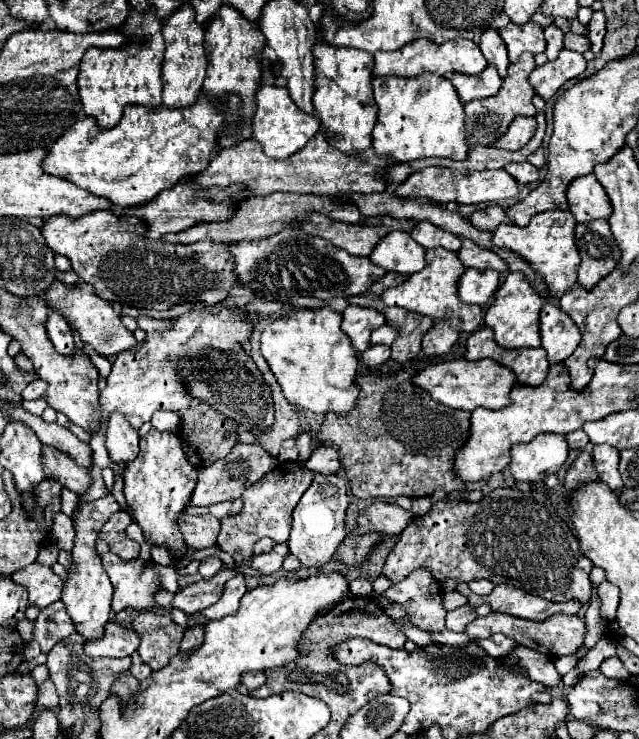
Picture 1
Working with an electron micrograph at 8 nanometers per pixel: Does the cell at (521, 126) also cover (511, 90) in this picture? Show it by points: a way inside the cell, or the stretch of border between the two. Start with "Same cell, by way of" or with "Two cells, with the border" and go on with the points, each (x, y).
Two cells, with the border (491, 146), (496, 139), (499, 139), (506, 133), (510, 123), (517, 116), (535, 117)

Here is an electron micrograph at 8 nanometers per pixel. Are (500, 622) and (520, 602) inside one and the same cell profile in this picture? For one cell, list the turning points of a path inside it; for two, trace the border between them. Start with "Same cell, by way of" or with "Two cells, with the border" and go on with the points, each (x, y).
Two cells, with the border (492, 611), (507, 613), (508, 615), (534, 621), (543, 621), (556, 613), (576, 614)

